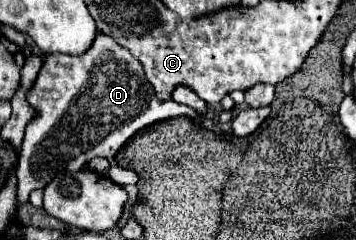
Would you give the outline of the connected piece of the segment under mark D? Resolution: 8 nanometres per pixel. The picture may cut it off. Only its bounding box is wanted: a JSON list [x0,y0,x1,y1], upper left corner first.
[16,33,198,203]

